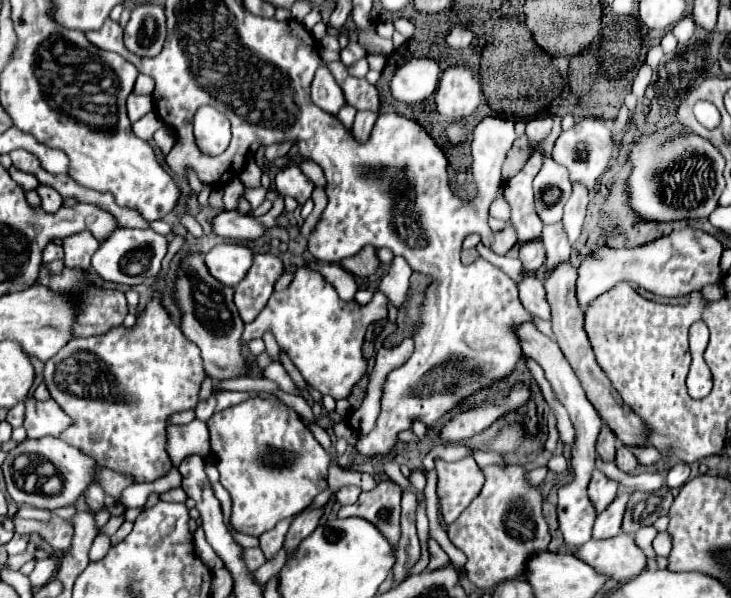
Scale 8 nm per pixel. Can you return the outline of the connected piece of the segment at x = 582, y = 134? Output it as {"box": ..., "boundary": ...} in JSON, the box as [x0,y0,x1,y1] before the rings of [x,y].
{"box":[553,118,617,194],"boundary":[[[597,118],[581,120],[575,124],[571,130],[563,132],[553,148],[553,160],[561,166],[565,166],[571,174],[573,184],[583,184],[589,194],[593,194],[599,186],[599,178],[609,170],[611,160],[613,160],[613,150],[615,150],[617,140],[613,138],[611,130],[603,126]]]}

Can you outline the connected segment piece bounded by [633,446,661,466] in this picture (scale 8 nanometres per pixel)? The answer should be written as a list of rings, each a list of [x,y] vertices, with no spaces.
[[[649,446],[649,448],[645,448],[645,450],[633,450],[633,452],[637,452],[639,462],[641,462],[643,466],[649,466],[649,464],[655,464],[657,460],[661,460],[661,454],[659,454],[653,446]]]

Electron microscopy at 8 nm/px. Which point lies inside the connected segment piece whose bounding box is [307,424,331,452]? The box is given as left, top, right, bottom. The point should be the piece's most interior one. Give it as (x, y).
(322, 437)

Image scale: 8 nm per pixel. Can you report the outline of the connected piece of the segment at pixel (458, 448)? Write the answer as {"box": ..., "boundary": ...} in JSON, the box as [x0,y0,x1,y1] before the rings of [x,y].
{"box":[423,444,470,472],"boundary":[[[438,444],[423,459],[423,467],[428,472],[432,470],[432,460],[436,457],[447,462],[457,461],[470,454],[470,450],[462,444]]]}

